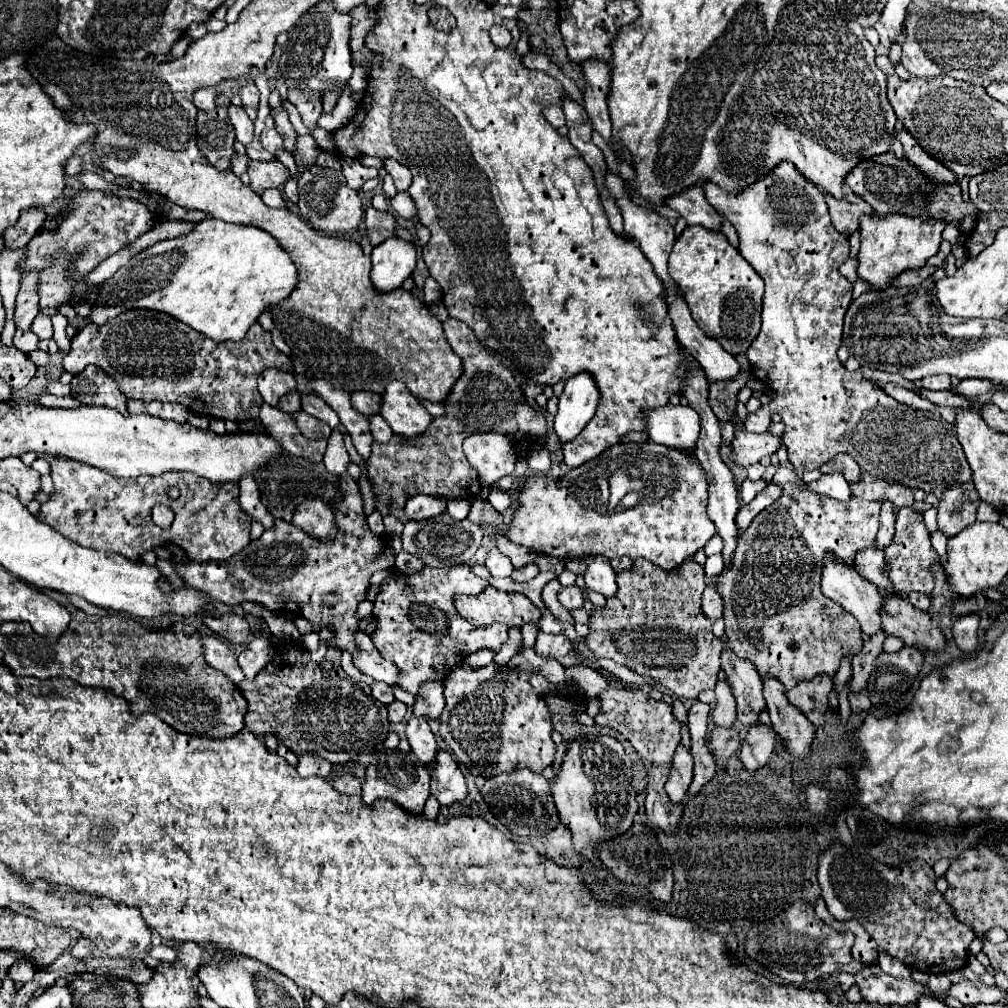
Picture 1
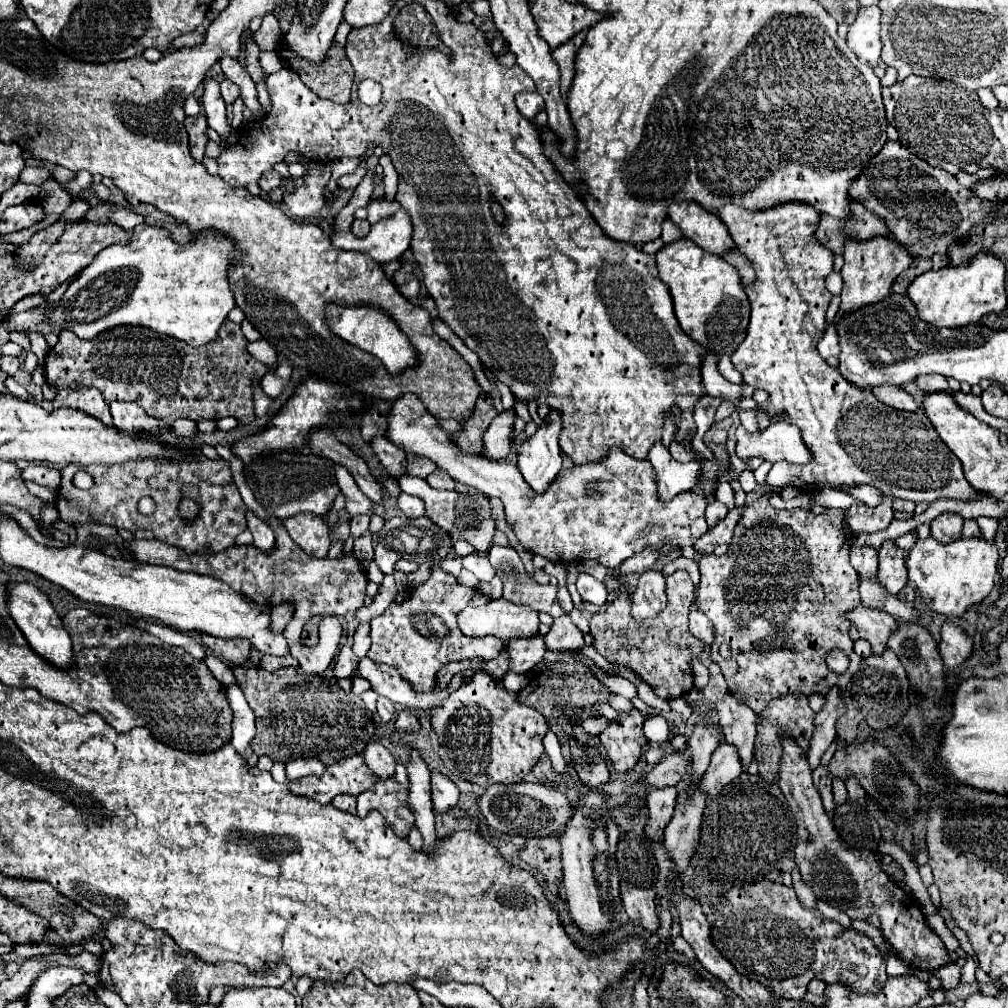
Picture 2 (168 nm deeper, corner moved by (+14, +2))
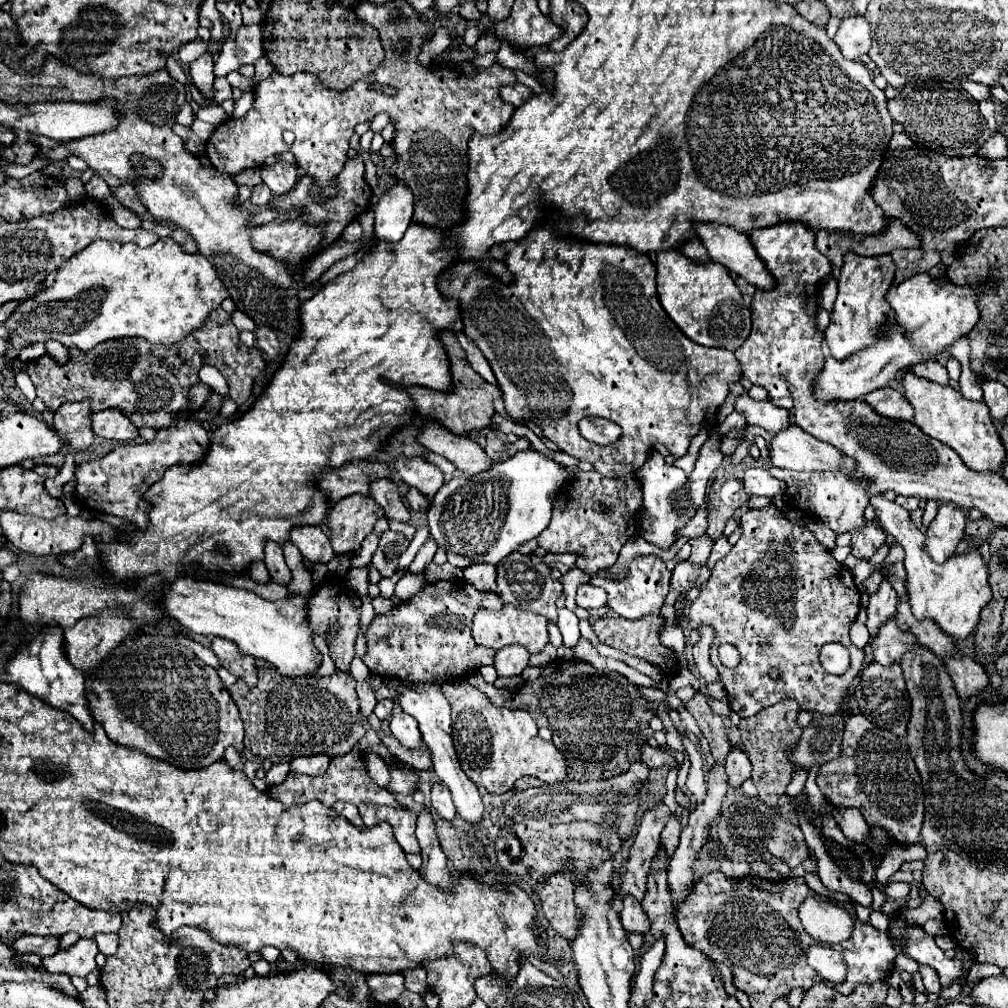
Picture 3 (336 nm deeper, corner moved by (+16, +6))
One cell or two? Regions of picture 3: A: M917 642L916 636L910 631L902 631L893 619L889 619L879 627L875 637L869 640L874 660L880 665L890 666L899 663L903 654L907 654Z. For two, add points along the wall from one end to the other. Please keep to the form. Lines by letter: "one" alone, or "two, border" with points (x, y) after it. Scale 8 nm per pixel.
A: one

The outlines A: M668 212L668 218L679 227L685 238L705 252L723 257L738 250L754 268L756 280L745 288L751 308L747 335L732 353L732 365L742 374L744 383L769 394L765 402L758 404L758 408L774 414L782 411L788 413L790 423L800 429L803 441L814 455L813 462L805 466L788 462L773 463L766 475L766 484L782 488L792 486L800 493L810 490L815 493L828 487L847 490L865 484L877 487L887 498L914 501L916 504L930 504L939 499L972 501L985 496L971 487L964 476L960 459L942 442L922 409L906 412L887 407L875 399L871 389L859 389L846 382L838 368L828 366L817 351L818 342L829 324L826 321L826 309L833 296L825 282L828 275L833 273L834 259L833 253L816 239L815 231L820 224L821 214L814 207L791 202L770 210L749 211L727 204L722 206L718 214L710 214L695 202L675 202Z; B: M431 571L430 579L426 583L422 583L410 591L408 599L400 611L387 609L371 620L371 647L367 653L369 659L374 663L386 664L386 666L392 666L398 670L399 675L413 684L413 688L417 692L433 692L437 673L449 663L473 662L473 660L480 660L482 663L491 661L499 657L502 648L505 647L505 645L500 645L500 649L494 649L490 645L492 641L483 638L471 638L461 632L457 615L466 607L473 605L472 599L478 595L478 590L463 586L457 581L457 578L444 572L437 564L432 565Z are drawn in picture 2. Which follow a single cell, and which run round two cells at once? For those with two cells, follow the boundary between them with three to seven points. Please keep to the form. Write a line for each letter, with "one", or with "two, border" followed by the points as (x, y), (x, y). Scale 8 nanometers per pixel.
A: two, border (717, 214), (728, 229), (737, 249)
B: one

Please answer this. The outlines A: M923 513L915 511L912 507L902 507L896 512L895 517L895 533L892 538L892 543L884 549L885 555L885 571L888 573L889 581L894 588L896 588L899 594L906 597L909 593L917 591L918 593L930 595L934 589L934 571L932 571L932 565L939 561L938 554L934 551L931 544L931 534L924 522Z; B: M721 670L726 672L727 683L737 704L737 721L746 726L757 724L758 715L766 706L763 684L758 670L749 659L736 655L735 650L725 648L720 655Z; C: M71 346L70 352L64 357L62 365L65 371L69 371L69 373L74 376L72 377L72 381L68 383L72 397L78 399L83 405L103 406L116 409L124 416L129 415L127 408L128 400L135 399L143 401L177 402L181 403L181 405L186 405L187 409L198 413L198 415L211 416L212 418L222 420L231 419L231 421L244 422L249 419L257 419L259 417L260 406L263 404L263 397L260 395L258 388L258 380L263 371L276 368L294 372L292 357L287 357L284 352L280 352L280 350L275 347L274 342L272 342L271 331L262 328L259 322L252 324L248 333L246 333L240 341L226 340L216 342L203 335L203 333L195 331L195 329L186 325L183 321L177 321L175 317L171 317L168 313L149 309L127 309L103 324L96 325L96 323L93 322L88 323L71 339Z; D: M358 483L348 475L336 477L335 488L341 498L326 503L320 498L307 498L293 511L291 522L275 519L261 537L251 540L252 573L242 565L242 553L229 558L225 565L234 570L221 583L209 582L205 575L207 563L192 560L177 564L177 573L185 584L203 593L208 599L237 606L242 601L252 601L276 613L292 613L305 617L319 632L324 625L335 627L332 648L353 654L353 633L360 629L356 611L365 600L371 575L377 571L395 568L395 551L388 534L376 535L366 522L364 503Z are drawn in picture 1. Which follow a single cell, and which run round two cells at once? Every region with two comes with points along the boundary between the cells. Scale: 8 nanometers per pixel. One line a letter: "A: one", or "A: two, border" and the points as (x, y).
A: one
B: one
C: two, border (73, 375), (90, 363), (96, 364), (115, 379), (119, 388), (129, 398)
D: two, border (329, 504), (336, 529), (332, 538), (316, 538), (295, 526), (291, 521)

